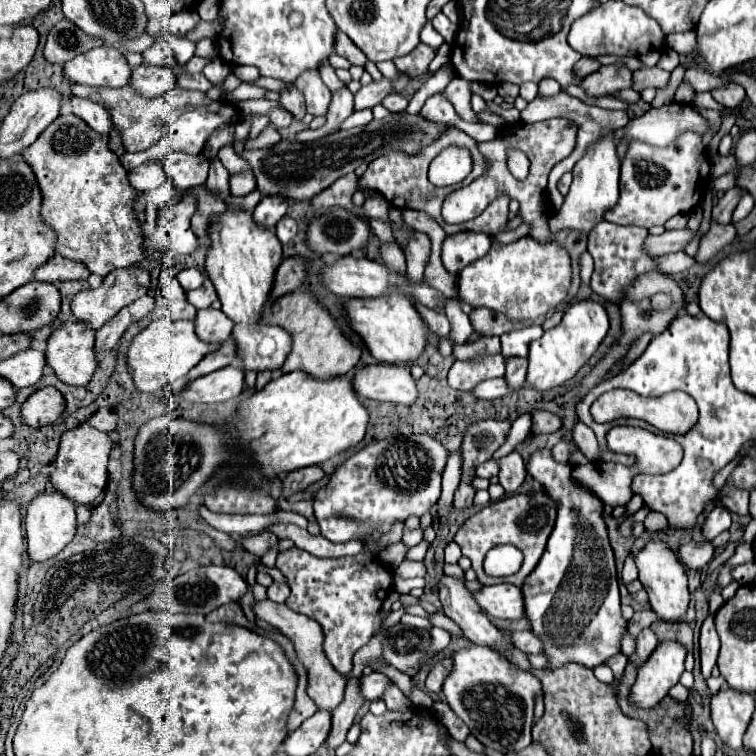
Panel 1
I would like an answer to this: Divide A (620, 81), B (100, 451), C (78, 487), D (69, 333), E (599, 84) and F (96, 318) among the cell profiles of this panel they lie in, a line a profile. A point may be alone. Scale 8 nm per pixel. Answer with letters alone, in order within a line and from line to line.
A E
B C
D
F

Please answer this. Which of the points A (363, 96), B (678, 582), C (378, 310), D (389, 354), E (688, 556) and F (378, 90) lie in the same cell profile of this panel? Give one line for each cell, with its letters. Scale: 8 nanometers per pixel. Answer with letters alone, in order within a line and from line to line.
A F
B
C D
E

